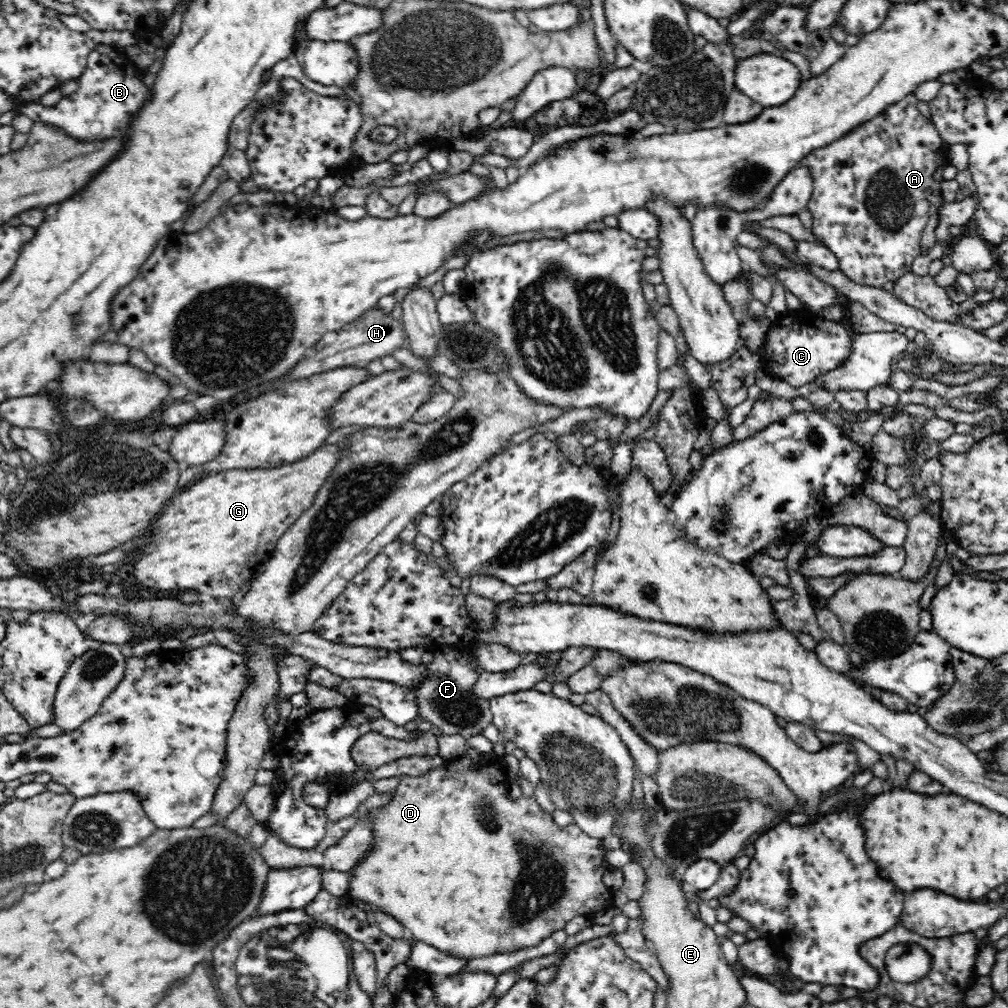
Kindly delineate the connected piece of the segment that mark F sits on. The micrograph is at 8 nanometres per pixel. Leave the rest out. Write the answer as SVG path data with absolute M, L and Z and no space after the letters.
M450 646L446 647L446 654L443 651L434 652L432 662L424 665L428 676L418 680L419 684L410 688L416 696L421 720L428 720L434 730L441 734L459 734L466 741L481 734L481 731L493 723L490 699L474 695L474 686L480 671L476 668L458 668L458 652L450 652Z

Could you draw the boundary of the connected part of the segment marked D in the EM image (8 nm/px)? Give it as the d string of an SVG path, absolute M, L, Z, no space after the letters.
M463 756L447 761L436 770L419 777L403 775L400 785L393 792L392 801L388 806L380 807L375 812L373 835L376 836L376 848L351 872L349 894L359 901L369 903L373 908L387 912L401 922L408 935L415 940L432 945L446 955L468 960L536 946L553 932L564 929L572 918L580 915L591 917L598 910L613 906L613 893L602 881L602 874L610 865L606 860L606 852L602 849L600 839L590 838L573 822L567 827L558 826L552 819L551 813L544 811L534 796L510 799L508 797L510 782L506 773L505 768L498 762L492 764L482 760L475 762Z

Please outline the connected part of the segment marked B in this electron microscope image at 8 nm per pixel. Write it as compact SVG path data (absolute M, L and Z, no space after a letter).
M108 45L97 46L87 58L86 68L76 79L78 90L75 93L65 95L54 106L44 106L38 103L21 103L19 110L34 123L46 123L60 131L64 131L68 137L78 139L79 142L104 142L109 138L123 138L126 135L126 126L138 112L142 100L150 96L150 87L146 87L140 81L139 71L127 59L120 55L120 51Z

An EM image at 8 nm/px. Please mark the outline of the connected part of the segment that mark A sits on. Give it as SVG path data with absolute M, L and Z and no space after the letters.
M910 95L878 116L862 123L829 146L814 150L802 164L812 171L814 190L806 210L812 216L811 232L819 244L829 248L839 260L839 270L850 281L879 288L910 272L914 258L921 254L922 233L933 212L945 204L940 184L946 161L947 144L940 138L931 119L925 118L916 106L919 100Z

